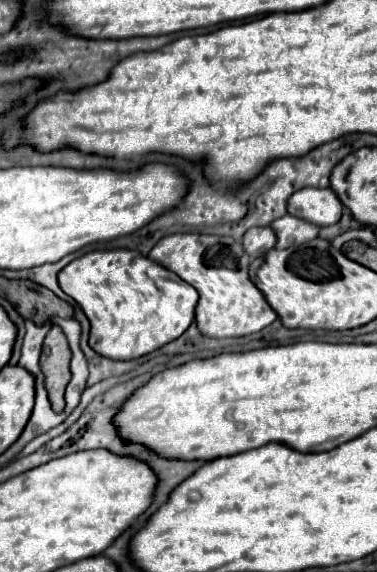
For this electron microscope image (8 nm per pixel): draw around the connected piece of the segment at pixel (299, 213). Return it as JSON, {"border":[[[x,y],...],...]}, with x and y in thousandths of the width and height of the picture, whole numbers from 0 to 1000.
{"border":[[[804,329],[767,346],[767,374],[841,395],[878,395],[905,381],[905,353],[878,329]]]}

